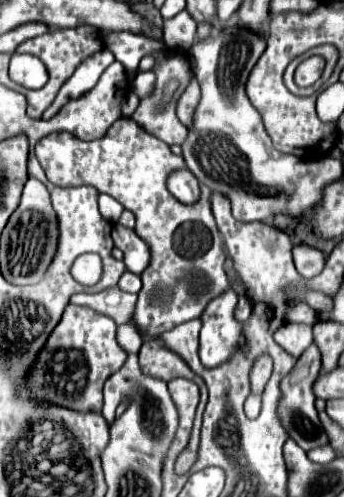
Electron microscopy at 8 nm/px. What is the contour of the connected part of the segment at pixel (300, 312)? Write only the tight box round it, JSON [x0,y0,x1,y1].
[287,303,317,324]

